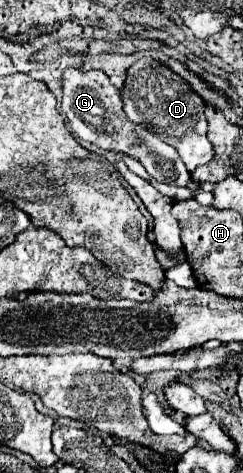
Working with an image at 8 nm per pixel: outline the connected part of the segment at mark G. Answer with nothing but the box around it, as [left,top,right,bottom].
[62,67,190,187]

